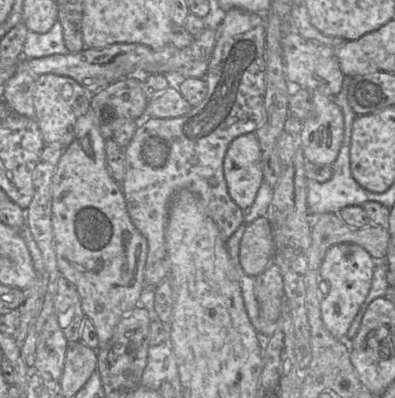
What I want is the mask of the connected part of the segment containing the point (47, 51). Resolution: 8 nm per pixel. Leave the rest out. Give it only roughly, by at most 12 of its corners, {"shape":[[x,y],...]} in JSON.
{"shape":[[57,20],[46,33],[28,31],[22,59],[66,54]]}

